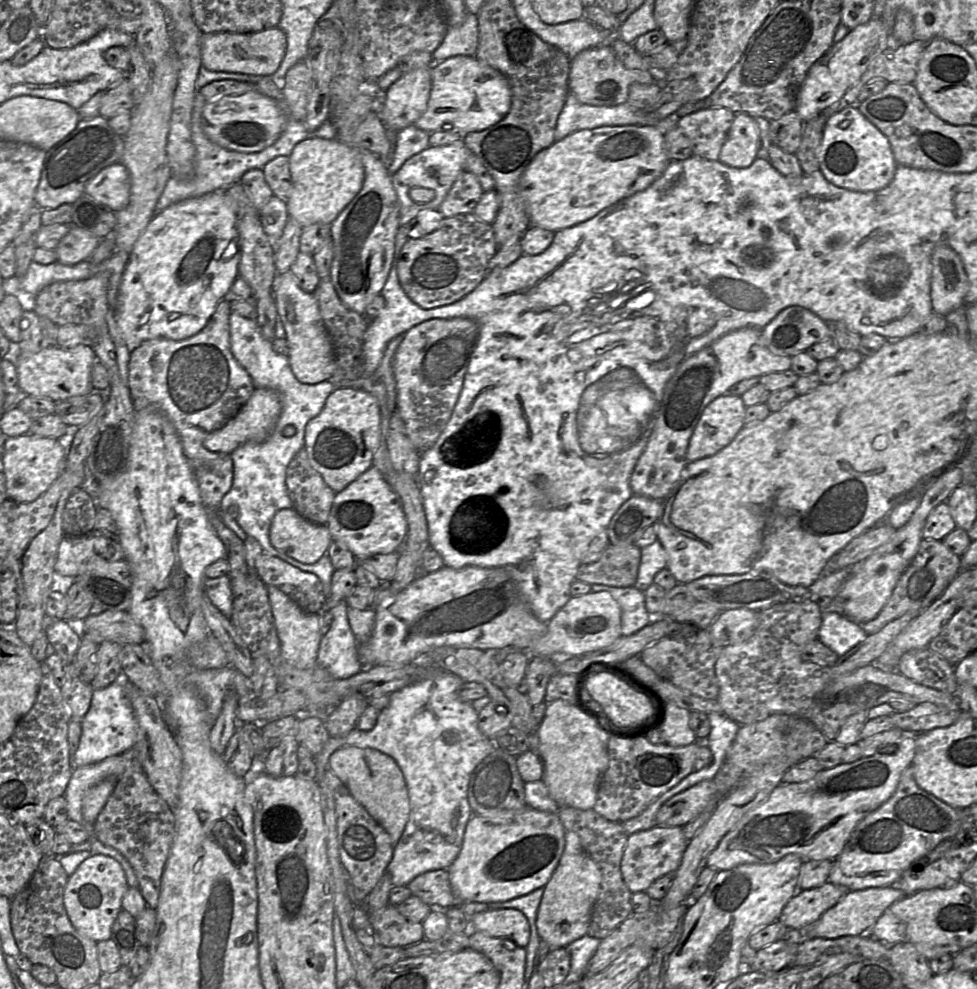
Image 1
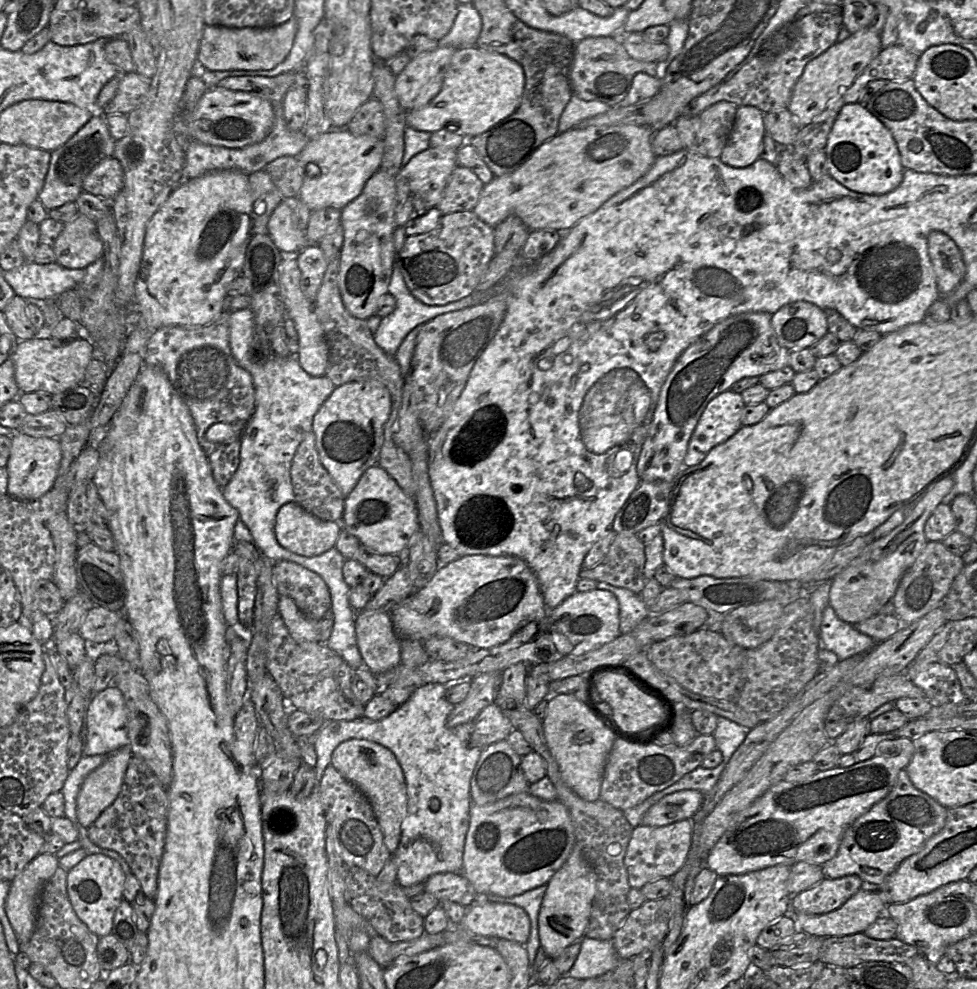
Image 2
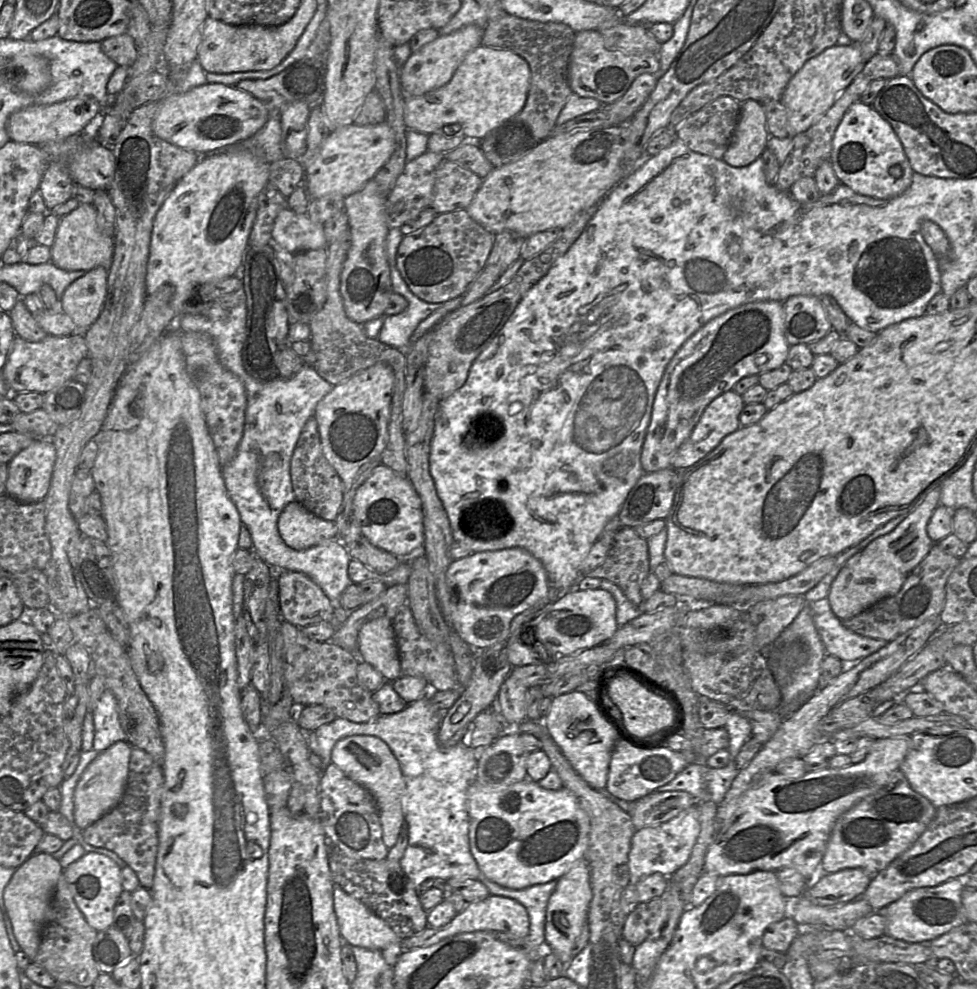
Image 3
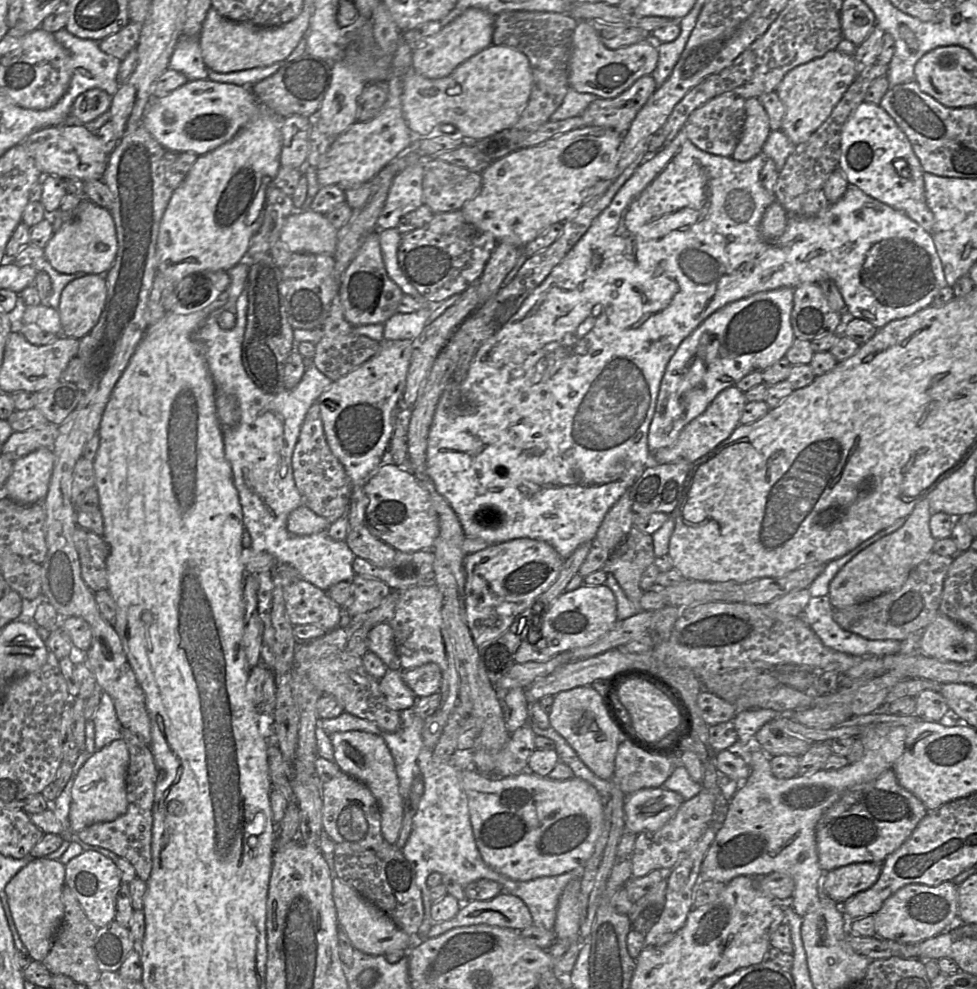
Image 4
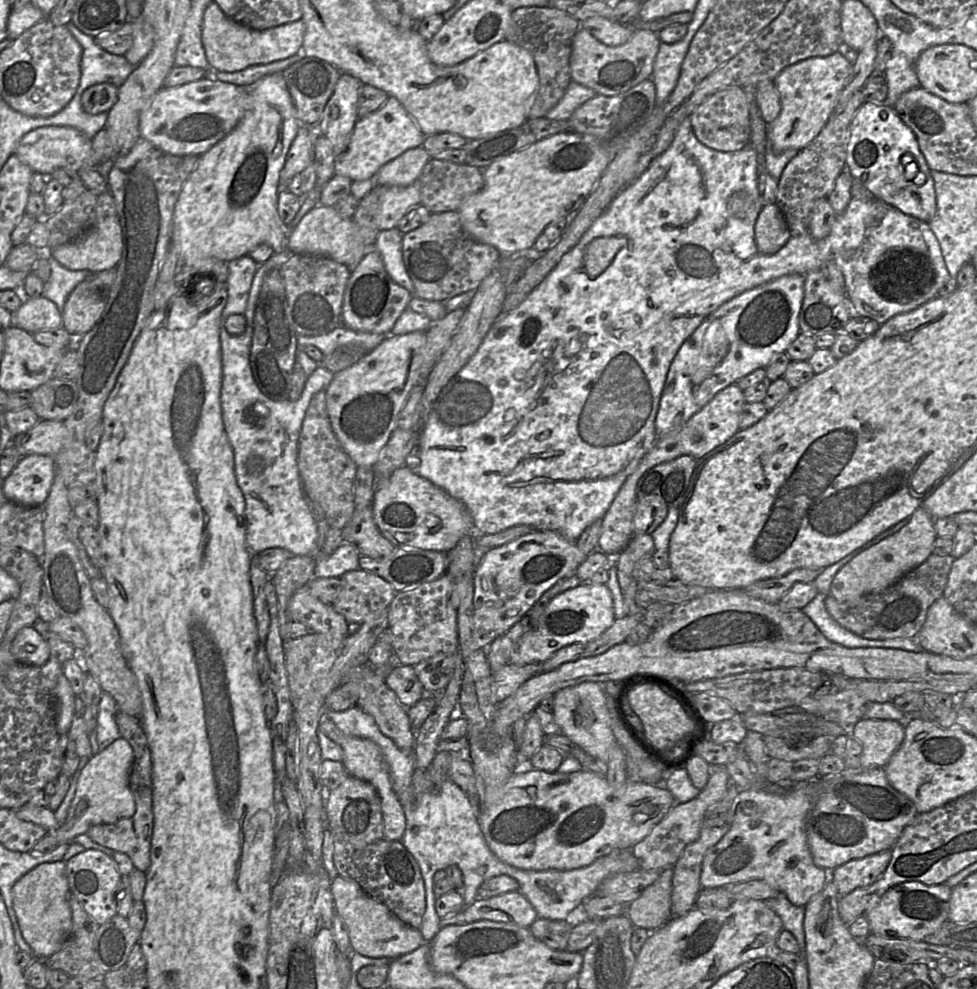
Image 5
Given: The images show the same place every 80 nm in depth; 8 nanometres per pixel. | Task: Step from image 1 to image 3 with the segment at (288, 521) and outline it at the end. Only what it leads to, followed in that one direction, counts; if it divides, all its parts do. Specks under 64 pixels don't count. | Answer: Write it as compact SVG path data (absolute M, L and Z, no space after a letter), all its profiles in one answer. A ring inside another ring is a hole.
M297 501L284 507L277 526L285 544L294 550L305 550L337 538L335 521L318 517Z

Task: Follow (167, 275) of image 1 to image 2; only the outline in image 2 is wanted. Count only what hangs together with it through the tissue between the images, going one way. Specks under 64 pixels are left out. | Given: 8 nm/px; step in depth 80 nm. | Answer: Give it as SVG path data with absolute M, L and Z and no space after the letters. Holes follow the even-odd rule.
M219 170L188 180L171 191L148 222L133 303L150 328L205 326L227 309L226 290L241 274L251 236L248 175Z

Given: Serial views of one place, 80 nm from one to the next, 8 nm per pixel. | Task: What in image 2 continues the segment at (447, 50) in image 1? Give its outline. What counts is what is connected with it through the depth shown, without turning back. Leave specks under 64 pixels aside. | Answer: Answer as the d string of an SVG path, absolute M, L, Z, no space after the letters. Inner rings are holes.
M473 3L459 4L458 12L448 33L438 40L438 47L464 49L476 46L481 32L481 16Z

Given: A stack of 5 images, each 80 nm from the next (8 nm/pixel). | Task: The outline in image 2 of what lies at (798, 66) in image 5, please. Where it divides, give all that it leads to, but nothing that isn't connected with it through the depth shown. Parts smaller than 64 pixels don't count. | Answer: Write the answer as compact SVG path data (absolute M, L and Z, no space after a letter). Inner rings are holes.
M866 27L850 34L844 41L833 44L809 61L793 88L788 105L788 110L794 115L798 125L800 127L809 125L832 101L840 97L881 49L880 34Z

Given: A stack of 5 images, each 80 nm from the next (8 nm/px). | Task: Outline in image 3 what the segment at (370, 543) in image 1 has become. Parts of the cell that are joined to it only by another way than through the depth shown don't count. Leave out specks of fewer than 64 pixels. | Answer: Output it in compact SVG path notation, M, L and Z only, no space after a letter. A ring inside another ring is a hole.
M380 463L357 489L353 500L352 517L361 528L361 534L374 546L394 554L398 558L410 558L423 551L424 525L421 499L408 476L401 476Z

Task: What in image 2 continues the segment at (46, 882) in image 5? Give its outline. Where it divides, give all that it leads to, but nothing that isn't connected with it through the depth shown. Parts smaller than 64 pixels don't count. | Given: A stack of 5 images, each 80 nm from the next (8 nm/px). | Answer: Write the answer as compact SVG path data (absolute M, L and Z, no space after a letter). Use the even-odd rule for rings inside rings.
M43 851L11 881L5 910L19 944L30 940L36 924L39 894L58 866L56 855Z

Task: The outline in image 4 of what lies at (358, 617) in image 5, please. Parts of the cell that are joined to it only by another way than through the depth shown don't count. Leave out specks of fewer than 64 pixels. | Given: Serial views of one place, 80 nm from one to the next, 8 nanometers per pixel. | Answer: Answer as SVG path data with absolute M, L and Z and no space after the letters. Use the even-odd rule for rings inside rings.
M356 574L351 584L353 587L353 601L344 608L344 611L351 617L376 608L393 591L380 580Z

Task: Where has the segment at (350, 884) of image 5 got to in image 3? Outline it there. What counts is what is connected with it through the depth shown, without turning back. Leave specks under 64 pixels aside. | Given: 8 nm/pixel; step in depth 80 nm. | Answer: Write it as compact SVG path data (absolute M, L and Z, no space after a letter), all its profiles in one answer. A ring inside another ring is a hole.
M334 885L334 910L343 942L352 946L382 951L401 939L392 928L362 902Z

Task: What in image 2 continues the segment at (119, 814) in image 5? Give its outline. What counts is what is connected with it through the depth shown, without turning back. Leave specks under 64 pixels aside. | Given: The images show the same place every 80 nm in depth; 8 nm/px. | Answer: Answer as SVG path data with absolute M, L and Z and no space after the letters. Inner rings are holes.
M129 745L103 755L107 756L106 760L86 777L77 796L76 810L78 821L87 828L96 821L100 814L119 795L128 764L133 756Z

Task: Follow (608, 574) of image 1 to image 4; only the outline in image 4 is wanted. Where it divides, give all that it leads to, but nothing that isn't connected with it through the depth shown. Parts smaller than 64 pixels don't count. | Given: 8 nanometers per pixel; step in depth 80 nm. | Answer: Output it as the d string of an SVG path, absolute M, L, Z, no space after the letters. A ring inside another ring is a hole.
M633 525L625 539L610 553L602 568L606 573L613 574L636 612L643 611L641 605L643 591L640 589L640 579L645 569L654 563L654 558L652 535L641 532Z

